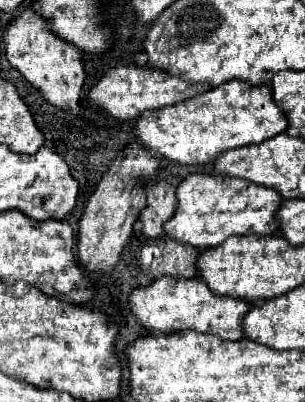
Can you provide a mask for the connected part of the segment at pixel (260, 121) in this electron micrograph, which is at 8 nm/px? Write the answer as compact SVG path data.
M231 80L185 102L143 112L133 132L147 150L163 154L167 160L179 164L207 164L227 150L259 144L281 134L287 126L285 112L273 104L273 88L269 88L269 84Z

